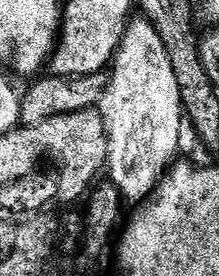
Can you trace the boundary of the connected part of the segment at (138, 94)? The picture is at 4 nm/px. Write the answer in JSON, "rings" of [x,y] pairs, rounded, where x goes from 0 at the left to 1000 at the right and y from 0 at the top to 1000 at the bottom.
{"rings":[[[662,69],[603,72],[584,91],[543,159],[543,181],[525,188],[521,225],[498,250],[489,322],[443,391],[470,424],[489,478],[484,623],[498,630],[498,652],[543,685],[553,714],[584,732],[667,732],[703,703],[790,587],[822,565],[817,507],[836,496],[836,453],[845,467],[845,413],[826,373],[826,315],[808,315],[790,228],[772,228],[772,185],[753,185],[735,127]]]}

